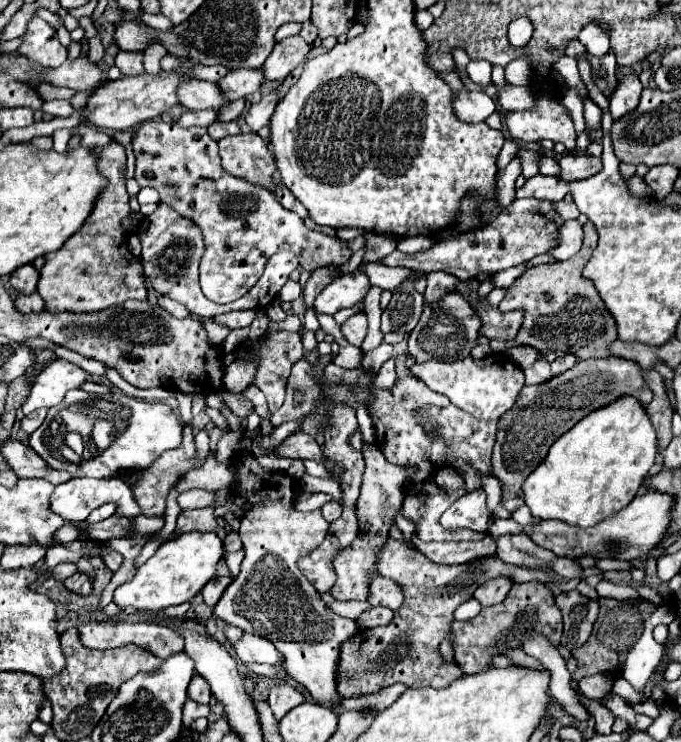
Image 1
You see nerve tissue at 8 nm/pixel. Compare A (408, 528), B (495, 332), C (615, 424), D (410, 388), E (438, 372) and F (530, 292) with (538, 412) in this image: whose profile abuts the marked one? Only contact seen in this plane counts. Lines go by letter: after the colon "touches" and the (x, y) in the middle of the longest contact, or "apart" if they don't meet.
A: apart
B: apart
C: touches (572, 428)
D: touches (492, 449)
E: touches (512, 406)
F: touches (595, 358)

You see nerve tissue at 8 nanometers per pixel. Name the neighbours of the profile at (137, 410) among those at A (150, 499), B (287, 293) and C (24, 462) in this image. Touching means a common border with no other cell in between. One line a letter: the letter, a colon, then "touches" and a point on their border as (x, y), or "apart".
A: touches (166, 451)
B: apart
C: touches (49, 463)

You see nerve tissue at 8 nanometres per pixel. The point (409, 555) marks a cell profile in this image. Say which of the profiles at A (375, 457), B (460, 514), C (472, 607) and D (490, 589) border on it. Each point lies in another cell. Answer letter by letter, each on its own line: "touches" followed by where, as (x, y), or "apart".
A: touches (377, 557)
B: apart
C: touches (458, 606)
D: touches (489, 580)

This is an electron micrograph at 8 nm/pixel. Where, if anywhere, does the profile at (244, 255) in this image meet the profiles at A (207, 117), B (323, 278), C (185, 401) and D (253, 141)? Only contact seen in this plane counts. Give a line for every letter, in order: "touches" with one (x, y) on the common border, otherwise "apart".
A: touches (190, 126)
B: touches (325, 265)
C: apart
D: touches (238, 176)

